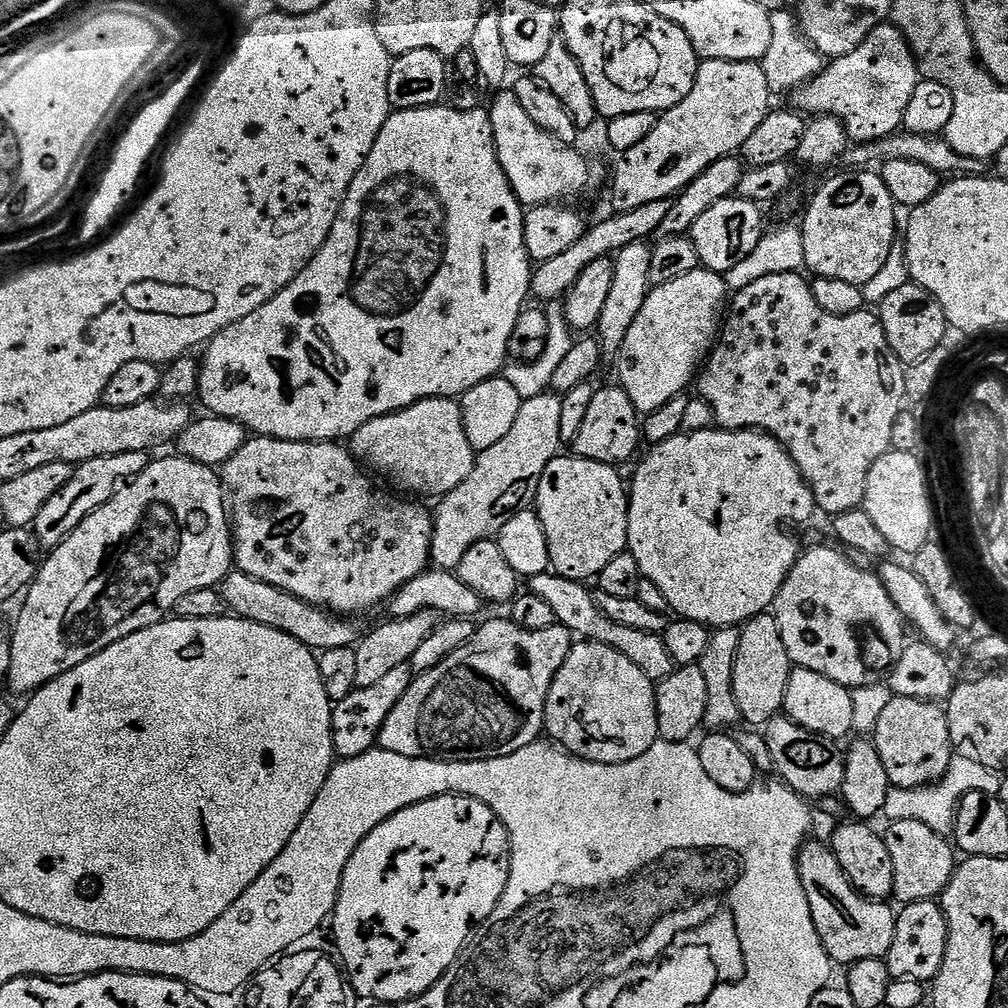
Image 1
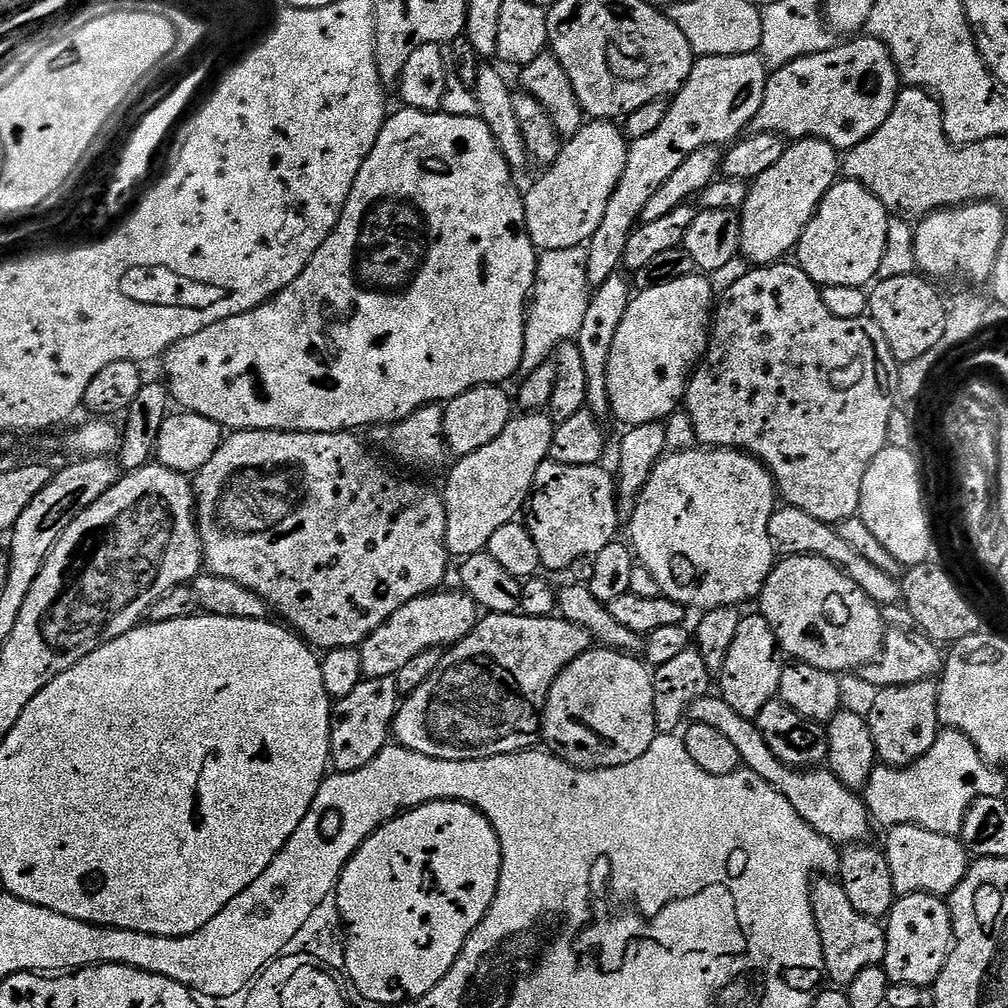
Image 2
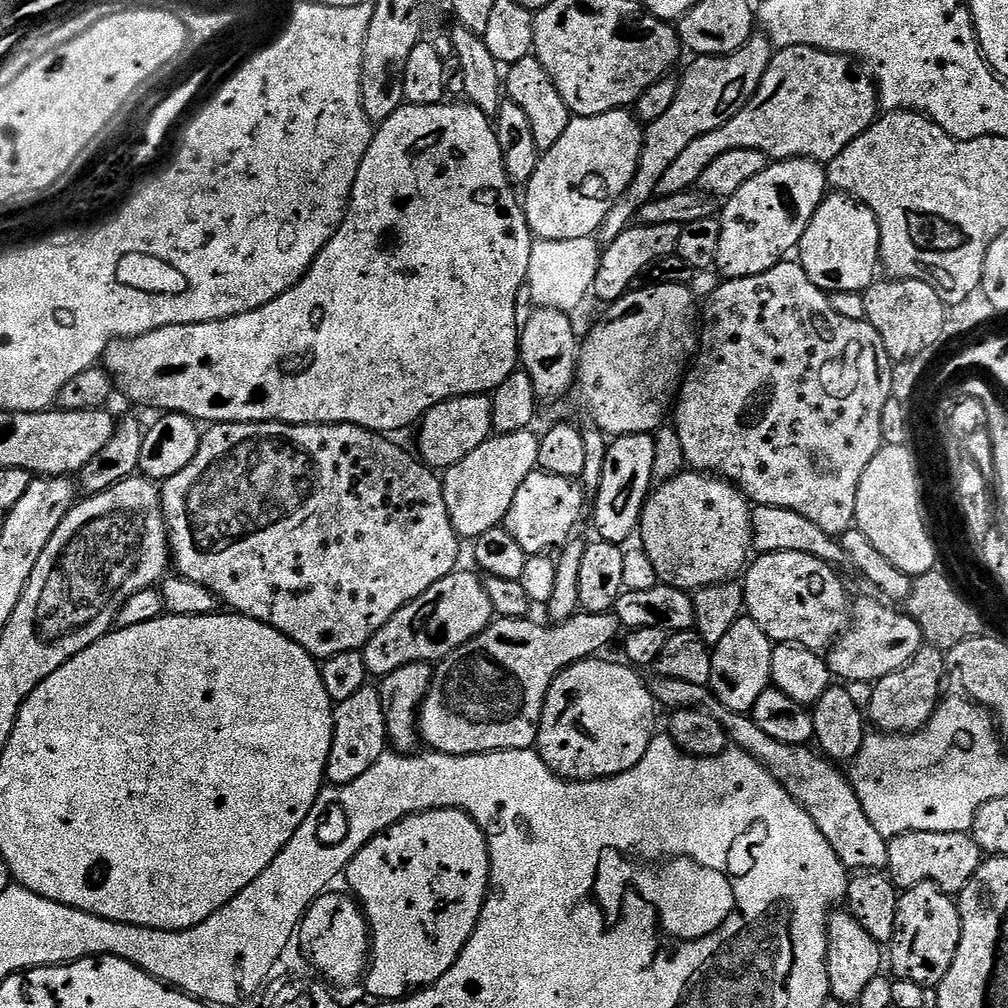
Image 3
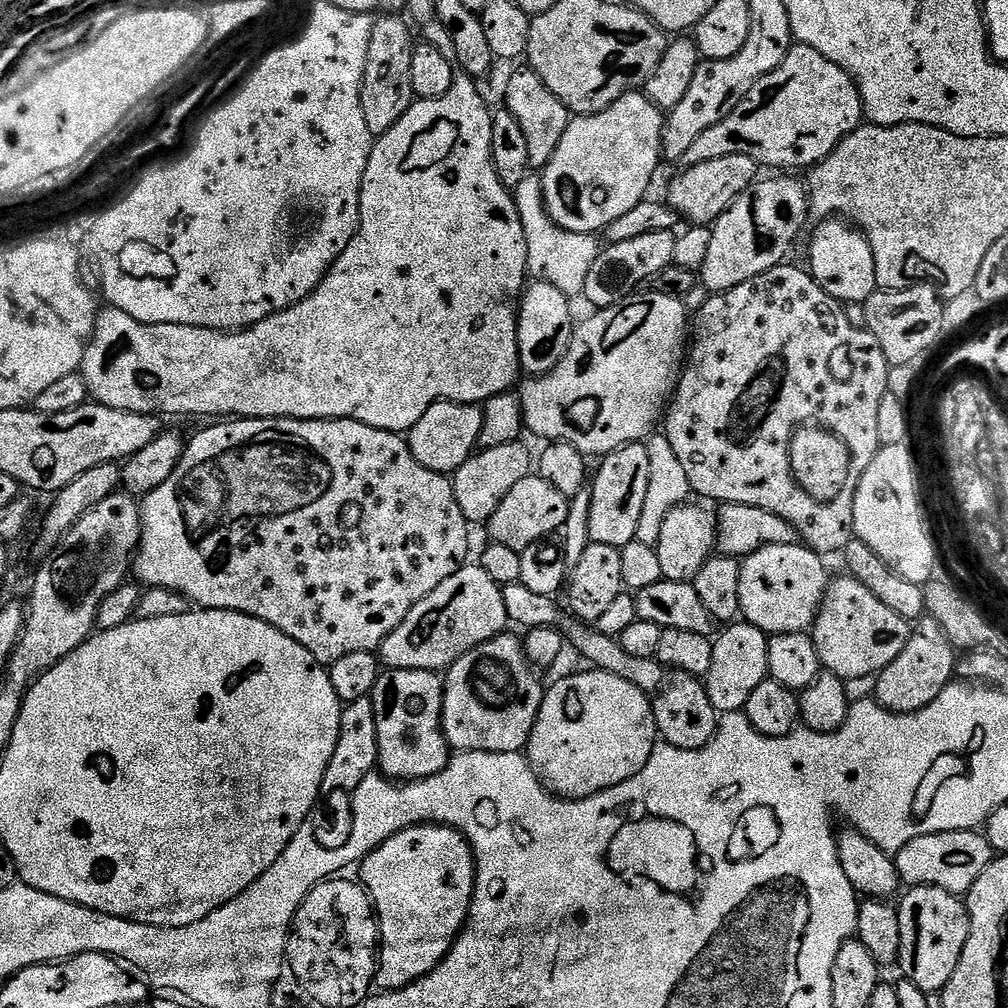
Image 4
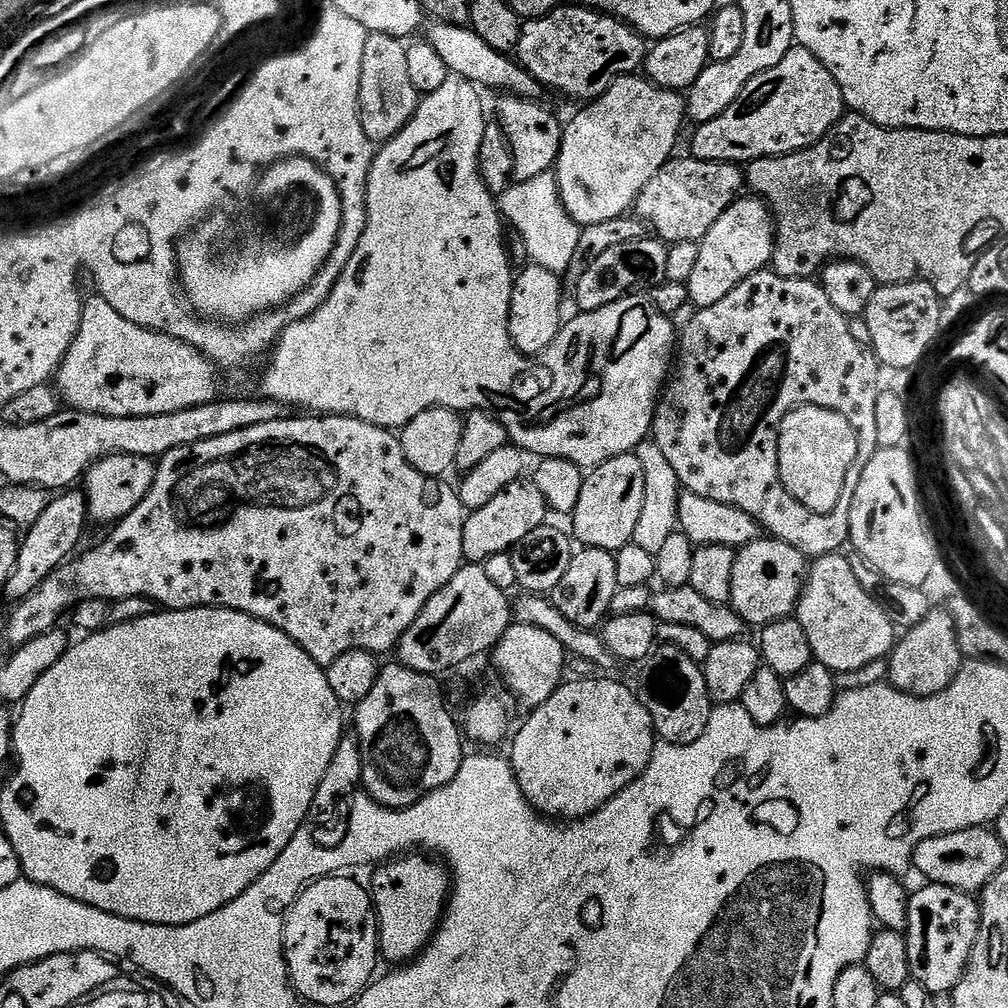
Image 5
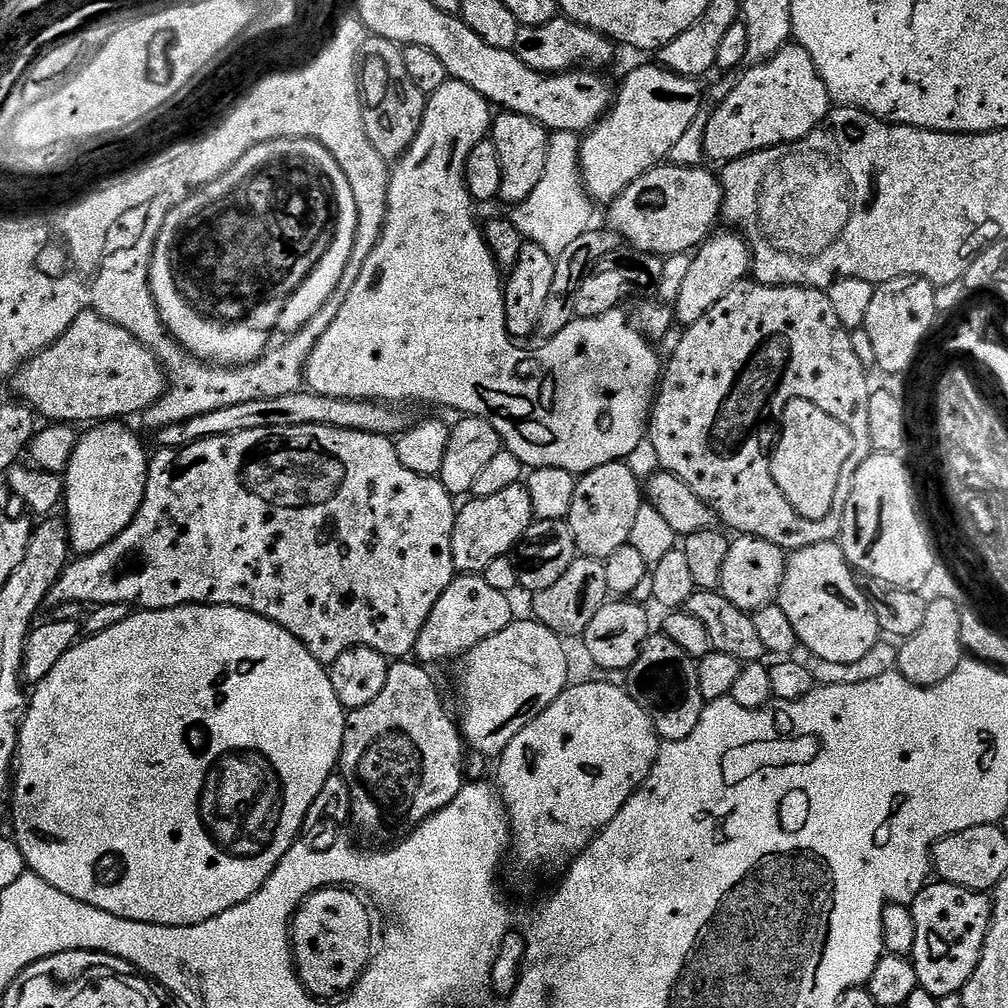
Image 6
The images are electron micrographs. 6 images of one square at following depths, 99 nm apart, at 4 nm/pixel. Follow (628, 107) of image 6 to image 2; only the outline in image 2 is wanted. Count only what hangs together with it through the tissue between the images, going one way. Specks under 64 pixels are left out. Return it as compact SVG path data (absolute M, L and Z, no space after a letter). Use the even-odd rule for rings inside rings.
M592 120L584 123L578 130L578 134L567 137L558 158L553 164L547 165L545 172L548 173L529 192L523 193L528 233L532 239L532 245L541 253L564 252L567 248L578 247L579 244L580 247L587 245L594 230L602 226L602 214L606 214L606 206L626 170L630 147L625 133L621 129L620 133L616 127L615 123L606 120Z

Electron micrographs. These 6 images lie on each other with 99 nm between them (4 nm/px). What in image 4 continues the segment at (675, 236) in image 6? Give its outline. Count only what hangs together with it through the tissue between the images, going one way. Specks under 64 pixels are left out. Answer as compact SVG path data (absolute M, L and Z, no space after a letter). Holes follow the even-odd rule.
M730 154L730 158L714 158L714 162L698 162L687 165L681 176L676 176L668 184L666 203L676 211L677 217L684 216L696 226L708 226L742 194L756 183L758 166L746 154Z

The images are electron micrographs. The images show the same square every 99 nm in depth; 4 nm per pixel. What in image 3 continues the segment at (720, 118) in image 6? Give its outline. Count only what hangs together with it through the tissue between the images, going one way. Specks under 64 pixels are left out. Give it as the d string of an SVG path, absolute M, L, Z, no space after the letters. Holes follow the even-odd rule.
M790 46L781 48L773 55L766 74L750 102L730 122L702 138L694 138L674 162L666 169L666 174L657 182L655 191L661 196L673 196L695 189L702 174L716 158L730 154L730 150L758 150L769 161L777 160L818 160L827 162L838 158L854 138L858 138L878 119L878 93L875 79L853 57L840 56L837 52L826 52L810 46Z

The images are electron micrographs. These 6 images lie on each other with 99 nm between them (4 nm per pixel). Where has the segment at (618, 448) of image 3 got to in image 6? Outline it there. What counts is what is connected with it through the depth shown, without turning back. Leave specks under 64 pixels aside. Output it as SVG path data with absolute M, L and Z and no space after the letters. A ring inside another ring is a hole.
M624 462L598 466L595 474L584 474L577 479L574 502L570 506L566 524L567 527L572 527L570 532L580 556L605 560L614 550L618 550L622 545L630 542L630 530L634 530L634 514L640 509L642 503L642 484L641 481L640 484L636 481L635 474L627 468L628 466Z

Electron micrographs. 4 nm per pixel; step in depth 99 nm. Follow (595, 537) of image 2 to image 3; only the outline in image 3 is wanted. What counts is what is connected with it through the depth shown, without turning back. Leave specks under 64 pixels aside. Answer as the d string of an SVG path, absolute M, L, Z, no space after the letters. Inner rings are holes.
M537 470L526 478L526 482L522 482L522 486L518 486L518 494L514 494L514 502L506 514L503 527L528 557L543 556L551 553L551 548L559 549L573 538L576 523L584 512L584 499L586 493L576 480Z

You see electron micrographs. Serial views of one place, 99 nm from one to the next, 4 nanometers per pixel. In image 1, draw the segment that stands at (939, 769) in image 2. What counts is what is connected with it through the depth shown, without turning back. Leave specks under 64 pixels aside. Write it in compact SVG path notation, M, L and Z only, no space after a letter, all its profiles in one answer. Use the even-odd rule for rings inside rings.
M956 754L953 755L947 774L936 783L924 788L892 788L882 812L884 816L888 815L889 821L922 822L930 826L930 830L951 837L956 831L956 811L960 808L960 799L971 792L999 793L1000 781L1001 777L995 771L987 769L971 755Z

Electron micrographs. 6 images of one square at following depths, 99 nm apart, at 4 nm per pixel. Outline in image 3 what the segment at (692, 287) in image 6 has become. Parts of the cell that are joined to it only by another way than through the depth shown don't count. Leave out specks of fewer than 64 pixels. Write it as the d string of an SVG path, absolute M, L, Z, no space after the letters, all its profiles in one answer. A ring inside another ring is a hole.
M777 160L769 163L762 174L754 174L746 186L742 186L733 196L727 197L725 206L719 213L720 237L718 238L718 258L715 271L721 272L724 280L737 280L754 274L762 274L781 263L788 251L799 249L802 234L814 218L818 206L829 191L828 173L825 165L818 160Z

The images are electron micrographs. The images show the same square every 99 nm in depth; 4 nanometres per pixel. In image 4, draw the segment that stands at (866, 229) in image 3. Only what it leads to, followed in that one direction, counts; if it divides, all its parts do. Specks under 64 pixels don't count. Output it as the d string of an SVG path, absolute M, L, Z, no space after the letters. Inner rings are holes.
M824 218L819 221L812 245L808 248L808 264L813 278L841 304L864 304L875 292L876 263L872 247L864 233L843 218Z

